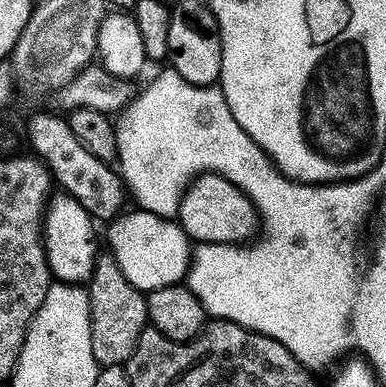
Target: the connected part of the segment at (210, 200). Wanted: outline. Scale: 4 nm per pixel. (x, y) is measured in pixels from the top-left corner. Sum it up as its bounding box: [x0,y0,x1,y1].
[177,172,260,244]

